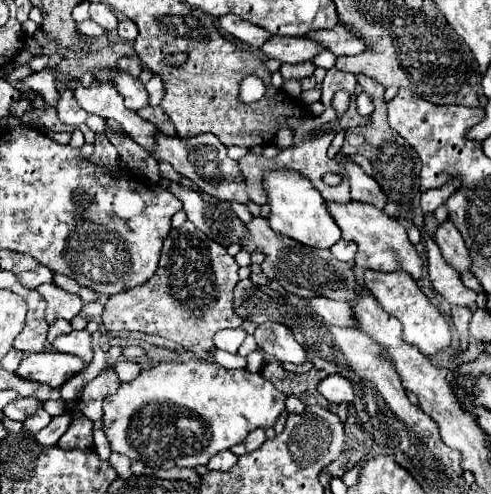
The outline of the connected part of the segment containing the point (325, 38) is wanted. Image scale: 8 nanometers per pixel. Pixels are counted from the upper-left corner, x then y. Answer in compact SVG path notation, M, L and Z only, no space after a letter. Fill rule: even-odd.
M335 25L329 31L325 29L311 31L307 37L321 43L325 49L333 51L337 57L339 55L359 55L361 51L365 51L365 43L359 37L355 37L351 31L347 31L343 25Z

